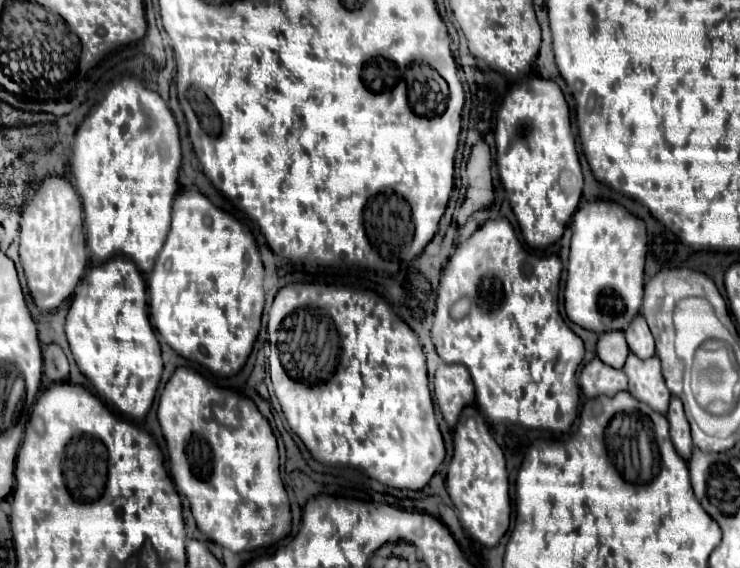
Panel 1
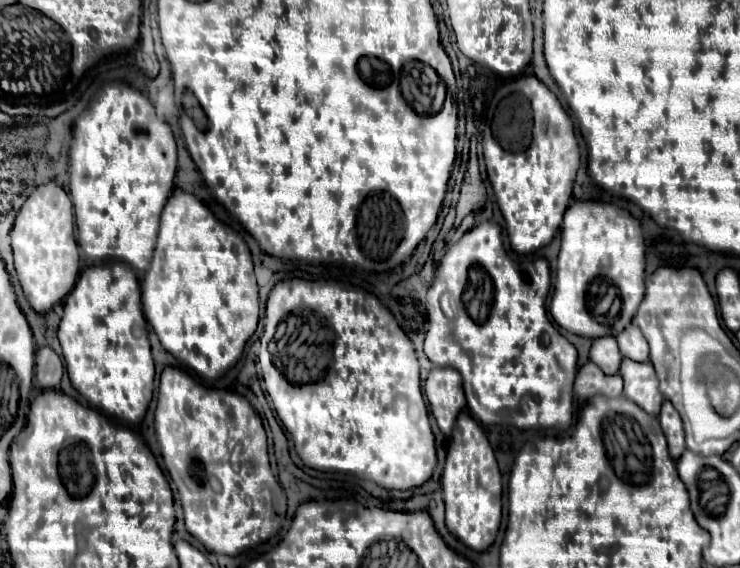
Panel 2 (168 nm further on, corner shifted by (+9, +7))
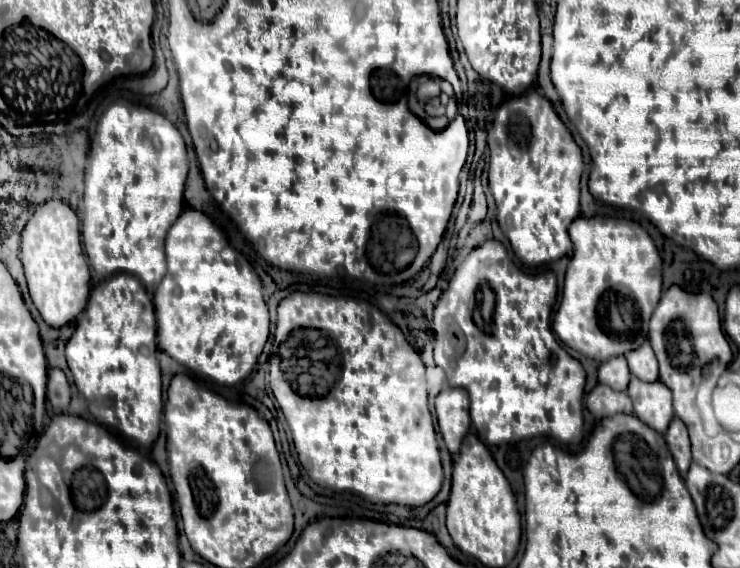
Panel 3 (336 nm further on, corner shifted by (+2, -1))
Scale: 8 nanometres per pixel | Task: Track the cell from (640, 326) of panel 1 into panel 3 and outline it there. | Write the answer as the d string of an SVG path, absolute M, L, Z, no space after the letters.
M644 342L640 348L626 354L628 368L632 376L644 380L644 382L656 382L658 380L658 362L654 356L654 350L648 342Z

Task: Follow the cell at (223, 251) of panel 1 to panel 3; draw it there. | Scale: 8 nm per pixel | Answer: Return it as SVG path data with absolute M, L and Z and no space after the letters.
M186 208L170 228L166 236L166 258L168 272L154 292L160 350L194 374L208 376L220 384L232 386L244 380L252 372L270 334L270 318L262 296L262 282L252 270L250 262L228 244L222 230L208 216L194 208Z

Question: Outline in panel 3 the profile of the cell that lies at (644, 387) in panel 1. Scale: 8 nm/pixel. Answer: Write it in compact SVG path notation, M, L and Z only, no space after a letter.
M638 378L630 380L628 396L634 402L634 414L644 420L650 428L664 434L674 418L672 392L662 382L642 382Z

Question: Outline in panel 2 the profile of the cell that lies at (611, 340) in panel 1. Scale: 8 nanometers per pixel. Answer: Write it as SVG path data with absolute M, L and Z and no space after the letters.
M601 336L601 340L593 340L589 358L605 372L605 374L617 374L621 364L621 352L617 348L617 340L613 336Z

